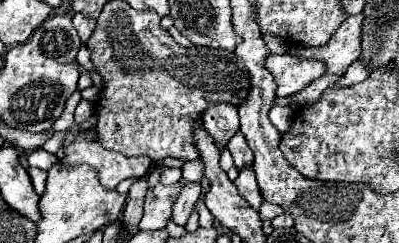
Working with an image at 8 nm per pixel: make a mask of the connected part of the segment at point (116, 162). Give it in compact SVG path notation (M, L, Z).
M93 132L77 134L77 138L65 146L65 156L61 160L63 164L77 166L77 164L89 164L99 172L101 184L105 188L115 188L125 178L141 178L149 172L151 160L147 156L121 156L117 152L105 150Z

